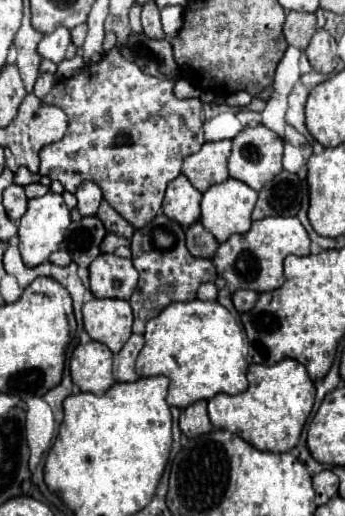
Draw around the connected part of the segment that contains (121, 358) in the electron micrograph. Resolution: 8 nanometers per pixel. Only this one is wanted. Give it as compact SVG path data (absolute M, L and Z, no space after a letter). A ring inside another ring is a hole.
M131 335L123 349L113 357L113 377L116 382L135 382L139 375L135 373L135 359L145 345L143 335Z

